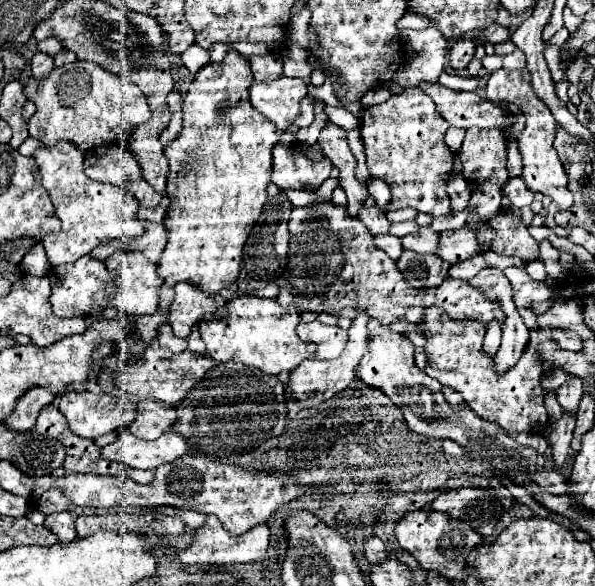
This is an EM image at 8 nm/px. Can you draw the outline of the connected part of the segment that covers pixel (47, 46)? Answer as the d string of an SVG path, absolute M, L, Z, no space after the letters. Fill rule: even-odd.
M47 38L47 40L43 40L43 42L39 42L39 50L41 52L47 52L47 54L51 54L51 56L55 56L59 50L63 50L65 46L63 46L63 42L61 40L57 40L57 38Z

